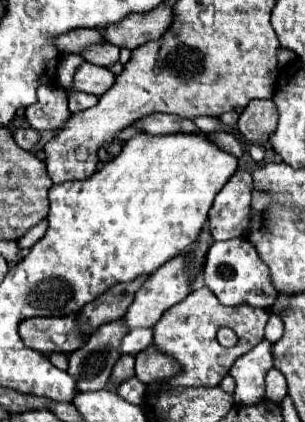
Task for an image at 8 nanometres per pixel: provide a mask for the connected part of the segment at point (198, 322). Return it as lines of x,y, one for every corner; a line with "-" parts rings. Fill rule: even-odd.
208,287
192,291
184,301
176,303
162,319
154,325
154,347
164,355
172,357
180,365
180,373
166,379
156,379
148,385
148,393
158,393
158,389
178,389
178,387
216,387
228,375
234,361
248,353
264,339
264,327
268,321
266,309
256,307
226,307
-
220,327
230,327
238,335
238,343
232,349
222,347
216,341
216,331

